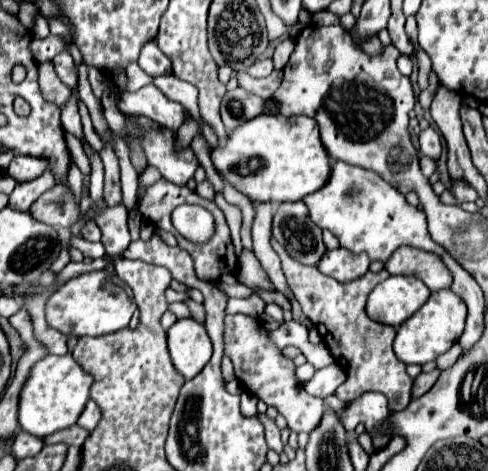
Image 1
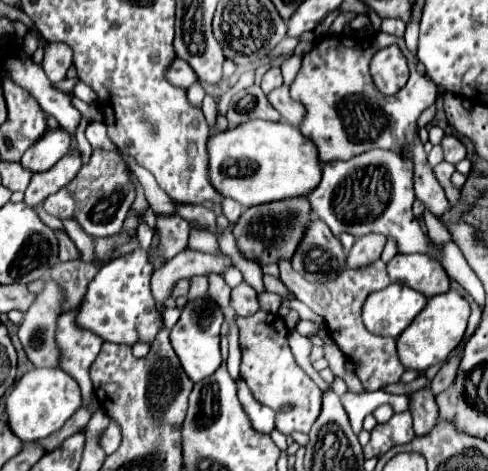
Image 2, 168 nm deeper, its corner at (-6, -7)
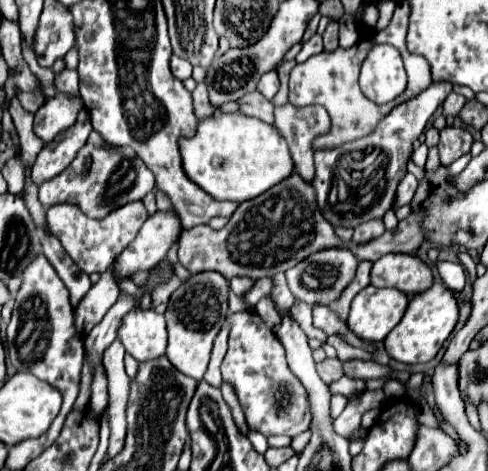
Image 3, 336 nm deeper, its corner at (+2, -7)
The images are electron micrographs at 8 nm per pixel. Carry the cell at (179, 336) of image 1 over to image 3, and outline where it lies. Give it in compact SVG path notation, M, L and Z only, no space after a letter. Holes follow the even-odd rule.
M204 271L204 273L192 275L186 283L182 283L172 293L168 309L166 309L166 323L168 323L166 357L168 357L168 361L172 361L172 365L180 373L200 381L208 369L214 337L220 331L226 315L228 315L226 279L214 271Z

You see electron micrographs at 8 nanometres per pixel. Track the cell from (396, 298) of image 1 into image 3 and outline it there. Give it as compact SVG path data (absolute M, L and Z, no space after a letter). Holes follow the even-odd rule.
M368 285L360 291L348 315L350 331L366 341L382 341L402 319L408 295L398 289L378 289Z

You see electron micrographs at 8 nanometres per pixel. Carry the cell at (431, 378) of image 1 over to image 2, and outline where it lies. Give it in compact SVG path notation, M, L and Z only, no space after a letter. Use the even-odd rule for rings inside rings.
M452 355L446 363L442 363L442 367L440 367L440 371L436 373L436 377L434 377L434 381L432 381L432 393L434 395L438 395L438 393L442 393L444 389L448 389L450 385L452 385L452 381L454 381L454 377L456 377L456 371L458 371L458 365L460 365L460 355L456 357L456 355Z

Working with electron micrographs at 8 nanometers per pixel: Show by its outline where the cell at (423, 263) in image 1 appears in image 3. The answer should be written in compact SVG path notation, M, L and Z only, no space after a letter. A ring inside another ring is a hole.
M384 255L372 265L372 285L392 287L408 297L424 293L434 283L430 265L426 265L416 255Z

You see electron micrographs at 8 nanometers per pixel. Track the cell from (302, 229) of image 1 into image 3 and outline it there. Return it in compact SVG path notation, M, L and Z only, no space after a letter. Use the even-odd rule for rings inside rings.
M344 247L322 249L322 251L308 255L306 259L302 259L296 267L288 269L286 281L296 299L306 301L310 305L312 303L328 303L328 299L336 299L336 295L340 295L340 291L344 291L344 287L352 281L352 275L356 273L356 261L358 259L354 257L354 253Z

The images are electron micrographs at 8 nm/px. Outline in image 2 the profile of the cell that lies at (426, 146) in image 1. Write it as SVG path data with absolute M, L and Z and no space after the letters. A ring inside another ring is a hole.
M444 135L444 139L442 139L442 149L444 149L444 159L446 159L448 163L452 163L452 165L460 163L460 161L466 157L466 147L464 147L464 143L462 143L458 137L454 137L454 135Z

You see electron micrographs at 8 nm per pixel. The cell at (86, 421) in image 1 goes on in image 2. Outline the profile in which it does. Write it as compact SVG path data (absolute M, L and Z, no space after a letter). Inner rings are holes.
M70 309L60 315L56 341L64 351L60 363L62 369L66 369L78 381L82 389L82 399L92 401L90 367L100 353L104 341L100 341L98 335L92 335L92 331L80 331L80 327L76 327L76 309Z

